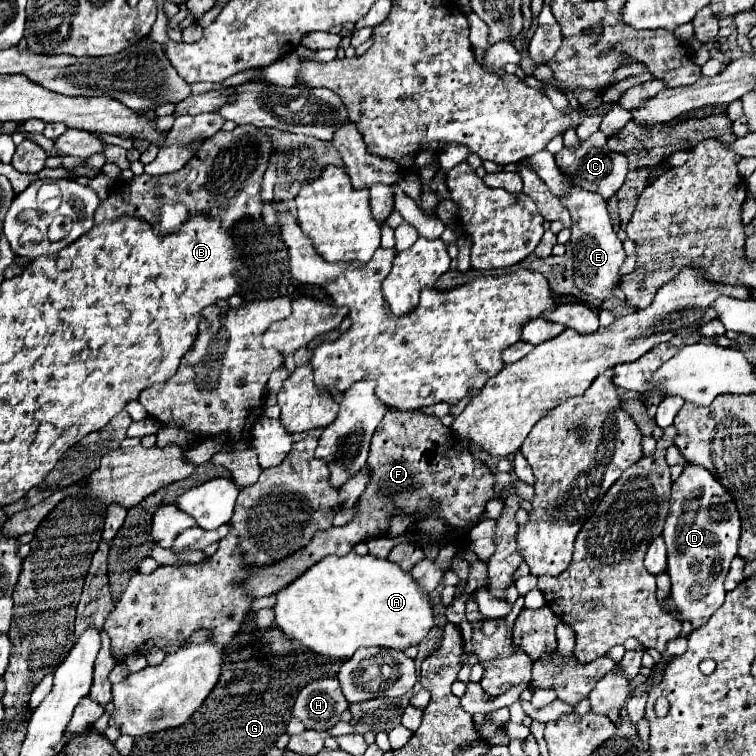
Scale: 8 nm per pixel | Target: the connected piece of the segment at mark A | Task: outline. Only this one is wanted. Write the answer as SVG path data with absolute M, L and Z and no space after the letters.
M352 551L342 557L328 555L314 567L310 567L304 575L300 575L294 583L278 591L276 597L276 625L288 637L298 639L308 649L328 657L350 659L360 647L388 647L406 651L410 645L418 645L422 639L426 639L426 635L434 627L432 595L428 595L408 571L404 573L396 563L378 559L370 553L356 555Z

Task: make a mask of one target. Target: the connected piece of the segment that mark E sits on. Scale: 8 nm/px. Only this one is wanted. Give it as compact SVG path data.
M562 171L562 173L566 175L566 179L570 183L568 193L562 195L560 201L570 211L570 217L572 217L570 245L572 245L572 255L576 255L576 259L574 259L576 287L594 299L606 301L606 299L614 297L614 287L620 281L618 269L626 259L626 253L622 249L622 241L618 239L618 235L612 229L606 201L598 193L590 193L590 191L584 191L582 187L576 187L572 183L572 177L566 171Z

